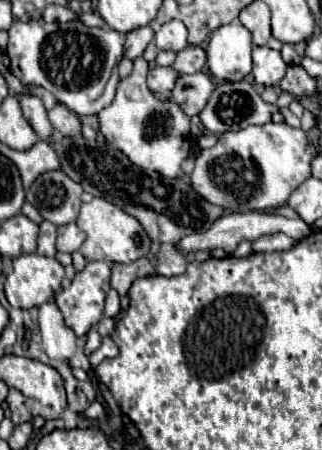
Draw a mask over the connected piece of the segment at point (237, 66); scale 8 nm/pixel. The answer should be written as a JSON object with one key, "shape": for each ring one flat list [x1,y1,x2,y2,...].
{"shape":[[239,23,221,25,211,33,207,65,215,79,241,81,251,73,251,33]]}

